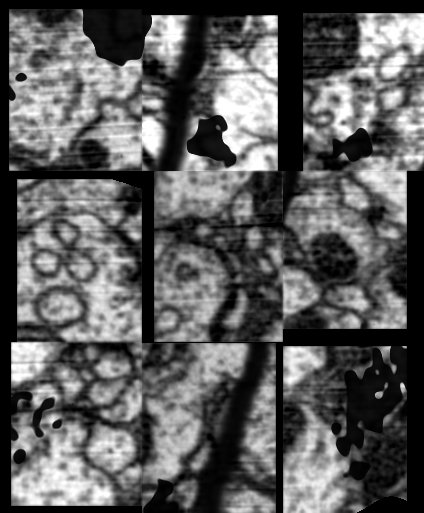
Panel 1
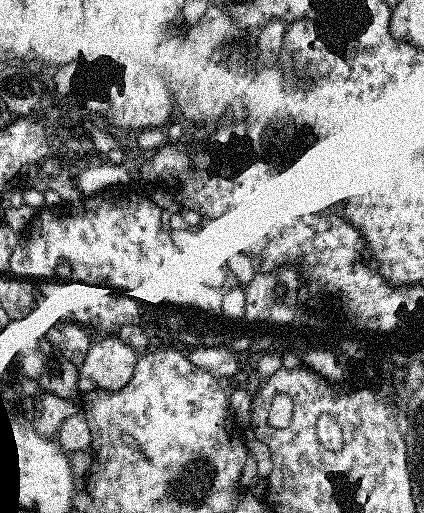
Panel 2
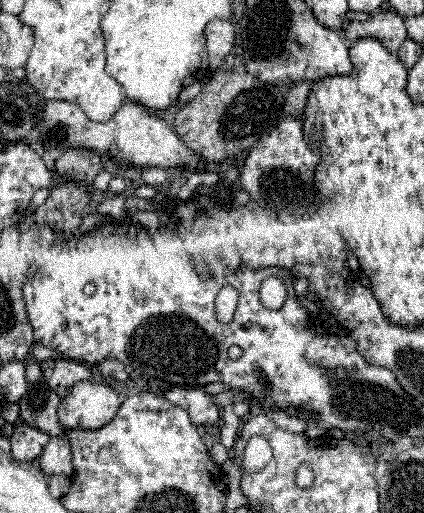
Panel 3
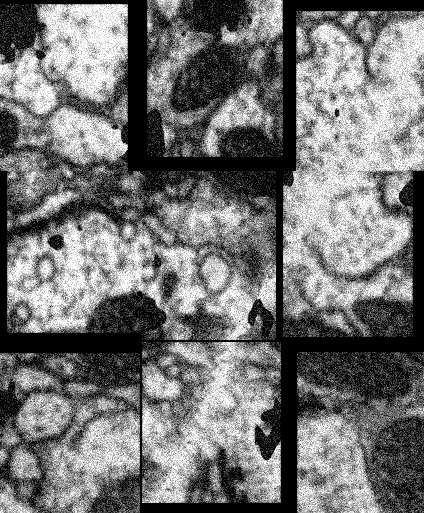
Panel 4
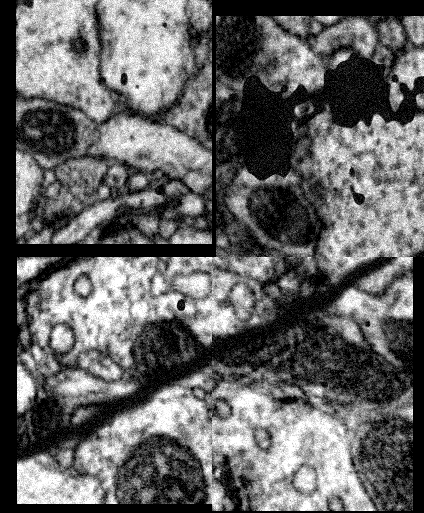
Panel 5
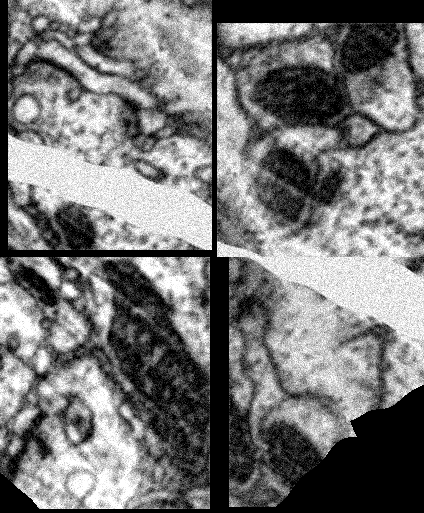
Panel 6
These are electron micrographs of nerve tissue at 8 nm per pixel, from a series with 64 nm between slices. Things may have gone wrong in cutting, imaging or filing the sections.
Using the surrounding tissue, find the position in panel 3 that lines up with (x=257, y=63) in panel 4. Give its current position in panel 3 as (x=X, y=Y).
(x=302, y=104)

